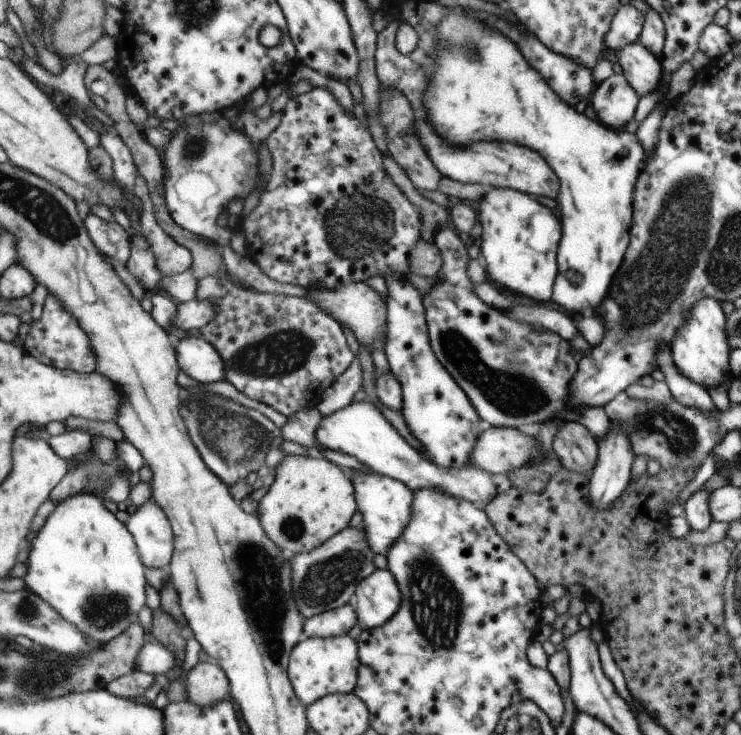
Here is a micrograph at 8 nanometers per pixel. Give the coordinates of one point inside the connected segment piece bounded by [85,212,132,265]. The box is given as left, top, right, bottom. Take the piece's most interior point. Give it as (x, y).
(113, 240)

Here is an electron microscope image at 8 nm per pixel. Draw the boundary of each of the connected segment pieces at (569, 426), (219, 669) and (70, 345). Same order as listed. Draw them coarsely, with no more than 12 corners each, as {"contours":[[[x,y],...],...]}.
{"contours":[[[568,421],[552,443],[560,466],[587,474],[598,443],[583,424]],[[207,660],[187,673],[189,701],[215,706],[231,697],[222,666]],[[57,296],[22,346],[58,369],[96,371],[87,331]]]}

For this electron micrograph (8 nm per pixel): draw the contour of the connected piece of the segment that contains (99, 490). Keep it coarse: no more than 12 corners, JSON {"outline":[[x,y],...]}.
{"outline":[[94,451],[55,488],[51,501],[81,492],[129,503],[131,478],[121,458]]}

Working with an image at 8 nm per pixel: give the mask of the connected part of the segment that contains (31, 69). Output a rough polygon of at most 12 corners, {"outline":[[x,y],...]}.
{"outline":[[26,54],[23,68],[49,91],[65,92],[79,108],[94,104],[84,84],[89,64],[80,55],[60,75]]}

